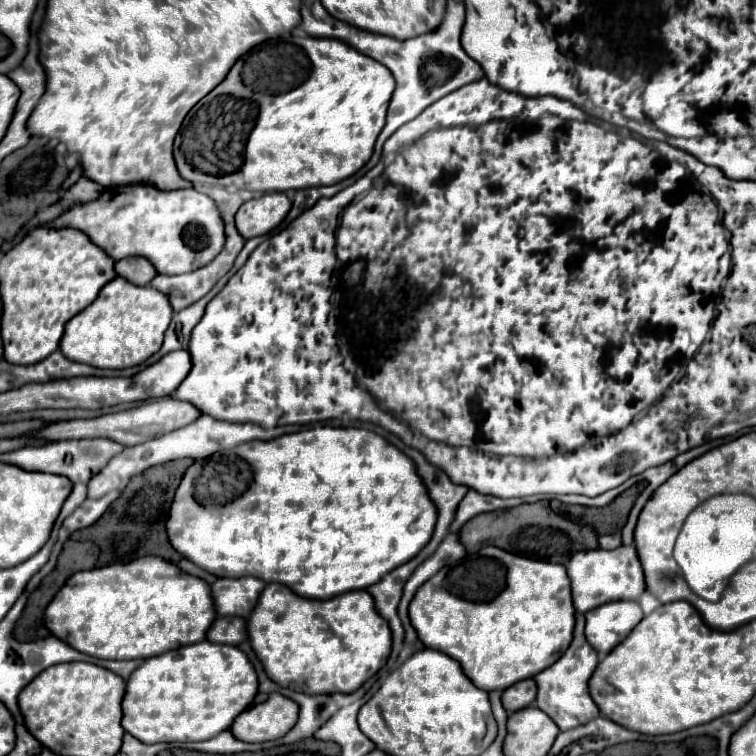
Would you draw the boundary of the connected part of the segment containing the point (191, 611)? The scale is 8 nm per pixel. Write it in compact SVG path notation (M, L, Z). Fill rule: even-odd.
M144 556L132 562L116 562L102 568L92 568L76 572L60 588L54 600L44 612L46 626L50 632L70 644L72 648L104 660L134 660L134 658L152 658L180 646L196 644L206 638L206 632L216 620L214 600L210 584L198 576L182 572L176 564L158 558Z

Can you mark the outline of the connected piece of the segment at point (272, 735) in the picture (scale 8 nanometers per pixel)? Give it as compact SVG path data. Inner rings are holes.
M272 692L272 694L258 694L254 698L254 704L250 708L246 708L232 724L232 734L238 740L244 742L270 742L270 740L278 740L282 736L286 736L298 722L298 712L300 706L290 700L288 696L280 694L280 692Z

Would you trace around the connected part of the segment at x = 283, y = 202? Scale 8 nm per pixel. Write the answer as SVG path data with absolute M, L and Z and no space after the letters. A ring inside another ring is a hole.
M270 192L244 202L236 214L236 228L248 240L268 234L286 218L290 200L284 192Z

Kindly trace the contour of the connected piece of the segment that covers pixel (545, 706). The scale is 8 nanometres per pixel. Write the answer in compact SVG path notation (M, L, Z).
M576 626L574 628L574 640L572 640L570 648L550 668L536 674L534 680L540 688L538 690L540 692L540 704L538 706L542 712L546 712L558 724L560 730L576 728L578 724L586 724L588 720L600 716L600 710L588 692L588 680L594 674L598 662L600 662L598 654L586 642L584 634L580 634L580 626Z

